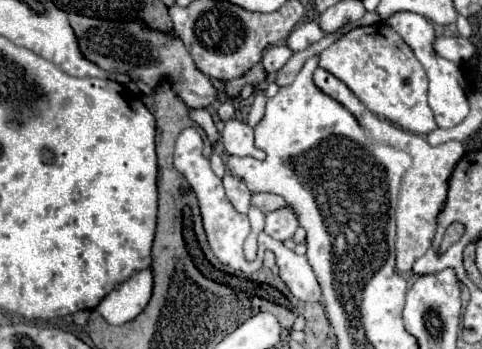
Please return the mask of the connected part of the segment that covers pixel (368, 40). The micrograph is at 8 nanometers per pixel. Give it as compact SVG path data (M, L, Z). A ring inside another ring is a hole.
M386 23L356 27L318 55L318 65L338 77L374 115L394 125L428 135L438 125L428 107L428 77L410 45Z

